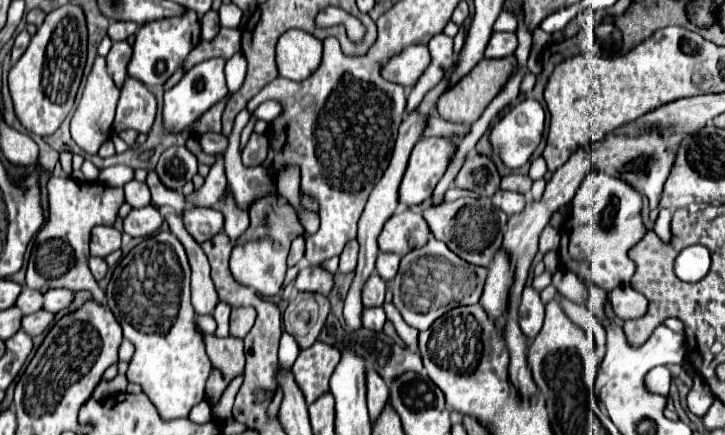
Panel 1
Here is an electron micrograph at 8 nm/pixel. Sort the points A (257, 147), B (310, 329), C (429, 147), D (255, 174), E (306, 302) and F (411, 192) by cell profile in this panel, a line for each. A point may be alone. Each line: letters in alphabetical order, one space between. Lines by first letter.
A
B E
C F
D

